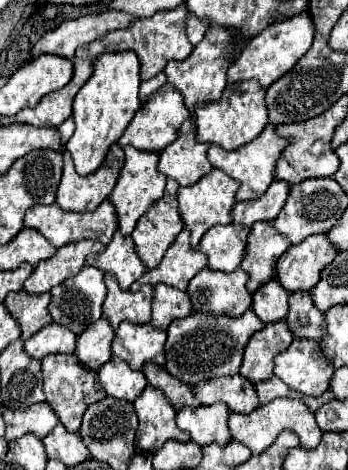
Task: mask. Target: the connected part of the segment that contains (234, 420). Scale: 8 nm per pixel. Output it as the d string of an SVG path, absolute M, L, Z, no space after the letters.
M279 398L279 400L273 400L269 404L259 406L257 410L253 410L249 414L233 412L229 416L229 430L231 430L233 438L237 442L243 442L253 454L265 452L283 430L293 430L295 434L299 434L301 446L305 446L305 448L317 448L321 442L321 436L323 436L321 428L315 422L313 412L299 398L293 398L293 400L291 398Z

